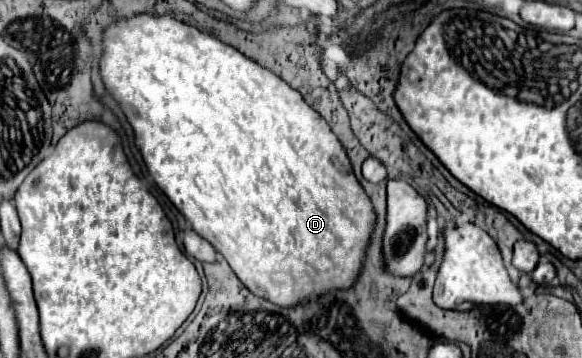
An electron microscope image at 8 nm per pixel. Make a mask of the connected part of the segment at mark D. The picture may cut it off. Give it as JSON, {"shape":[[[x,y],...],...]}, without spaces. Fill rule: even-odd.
{"shape":[[[132,16],[130,20],[114,20],[102,32],[102,56],[100,56],[100,78],[104,88],[116,100],[126,120],[134,130],[134,142],[140,150],[146,168],[158,188],[170,198],[170,202],[186,216],[192,230],[206,238],[230,264],[240,282],[256,296],[266,298],[278,306],[300,304],[314,294],[324,294],[326,290],[346,288],[354,284],[358,270],[362,266],[364,248],[374,228],[374,208],[362,186],[358,184],[350,160],[318,112],[314,112],[282,78],[262,68],[254,60],[246,58],[236,48],[220,42],[218,38],[200,32],[196,26],[174,20],[172,16]]]}

